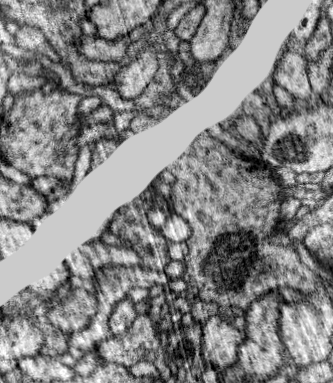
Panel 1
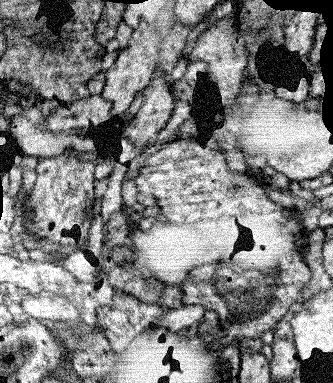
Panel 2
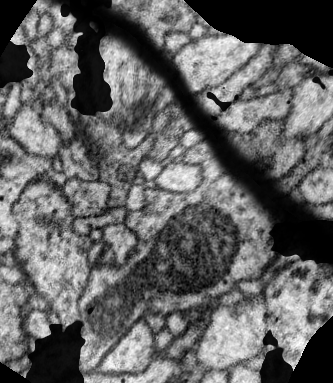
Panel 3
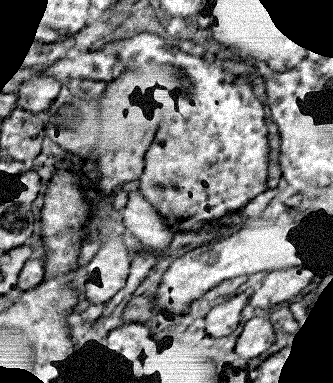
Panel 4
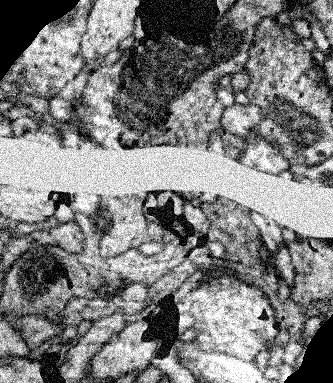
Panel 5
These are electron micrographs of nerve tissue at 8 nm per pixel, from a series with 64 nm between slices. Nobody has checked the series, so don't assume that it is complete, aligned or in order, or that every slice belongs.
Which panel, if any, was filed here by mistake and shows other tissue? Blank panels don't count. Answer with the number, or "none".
4

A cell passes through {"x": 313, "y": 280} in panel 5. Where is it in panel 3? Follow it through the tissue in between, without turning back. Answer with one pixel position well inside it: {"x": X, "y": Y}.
{"x": 36, "y": 137}

